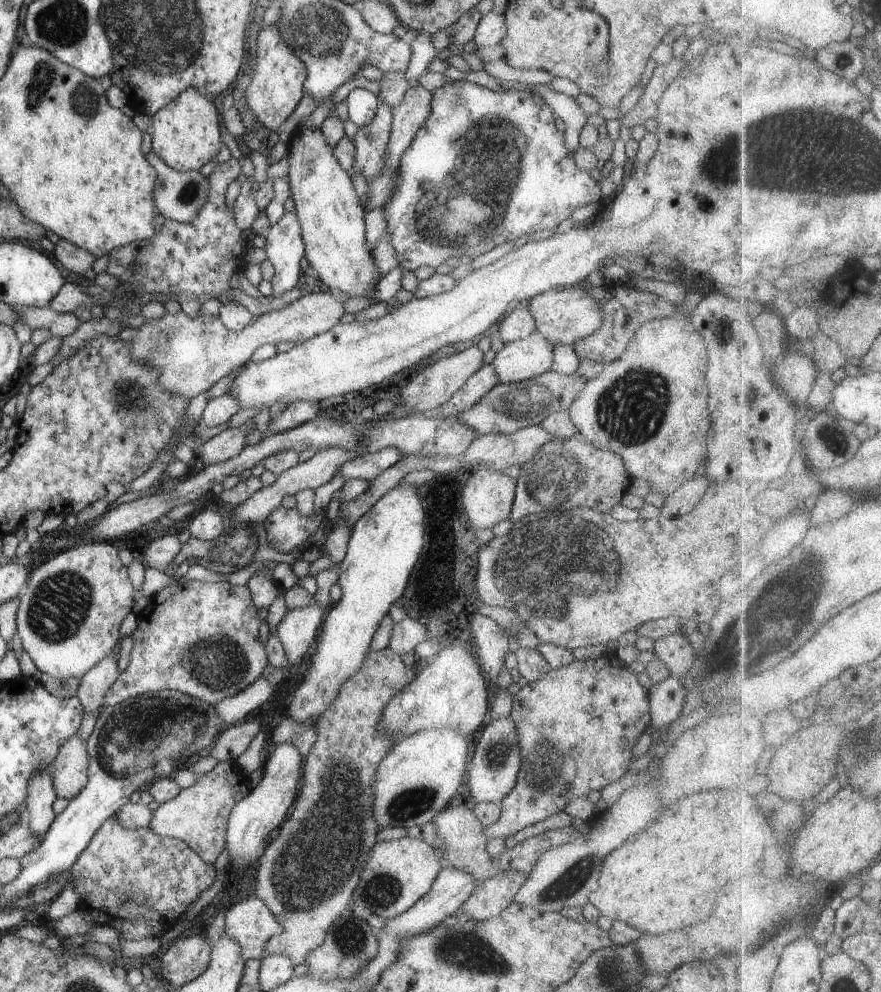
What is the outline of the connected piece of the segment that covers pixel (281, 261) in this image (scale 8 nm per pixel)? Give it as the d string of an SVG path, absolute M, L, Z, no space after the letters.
M296 210L286 212L272 225L265 240L266 244L262 248L275 270L270 281L272 295L280 296L301 284L300 262L305 257L305 247Z

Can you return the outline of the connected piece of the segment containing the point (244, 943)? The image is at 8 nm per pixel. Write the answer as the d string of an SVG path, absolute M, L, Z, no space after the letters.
M255 895L226 909L226 936L240 944L244 960L262 960L266 956L266 942L284 930L280 922Z

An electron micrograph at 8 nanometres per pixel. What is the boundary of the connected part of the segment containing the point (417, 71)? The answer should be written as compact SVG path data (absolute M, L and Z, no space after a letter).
M417 32L417 37L411 42L411 61L404 76L409 87L416 87L420 76L430 72L429 64L435 59L436 49L432 43L432 35L427 32Z

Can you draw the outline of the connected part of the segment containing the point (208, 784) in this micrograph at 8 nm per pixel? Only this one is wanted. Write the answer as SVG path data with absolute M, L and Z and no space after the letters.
M218 762L207 774L198 777L198 782L182 788L180 794L164 802L154 810L148 827L160 836L182 840L192 848L206 864L214 865L225 850L226 828L234 806L250 794L248 775L235 762Z

